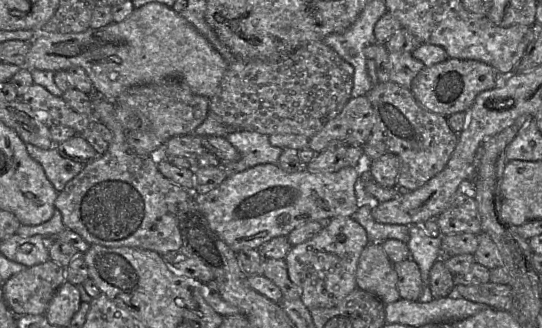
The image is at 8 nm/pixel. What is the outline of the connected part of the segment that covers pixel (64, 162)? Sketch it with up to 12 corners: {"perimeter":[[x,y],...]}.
{"perimeter":[[25,144],[58,192],[85,167],[62,157],[56,145]]}

